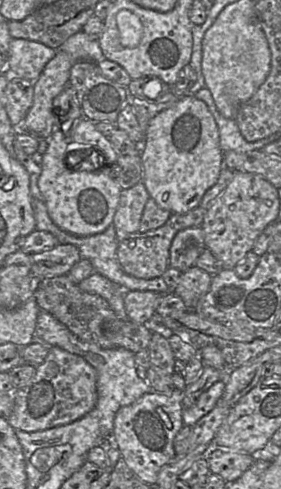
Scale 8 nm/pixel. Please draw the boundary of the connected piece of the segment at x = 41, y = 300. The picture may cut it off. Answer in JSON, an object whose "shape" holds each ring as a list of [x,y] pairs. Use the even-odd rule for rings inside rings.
{"shape":[[[67,274],[42,279],[34,298],[41,310],[49,312],[84,342],[96,344],[104,349],[121,347],[133,353],[149,346],[152,332],[145,325],[133,323],[129,319],[120,319],[107,300],[81,290]]]}

